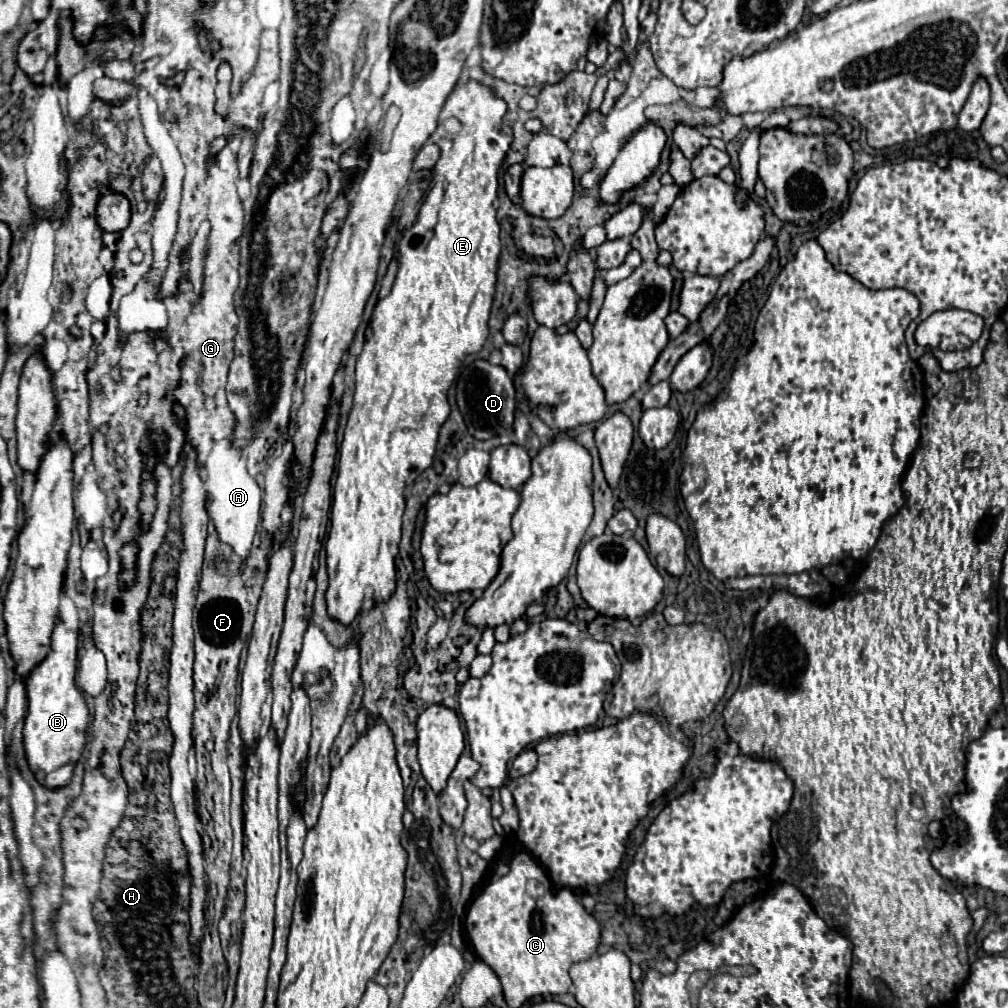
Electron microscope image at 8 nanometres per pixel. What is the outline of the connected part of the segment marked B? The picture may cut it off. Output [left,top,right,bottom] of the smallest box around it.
[24,619,90,789]

